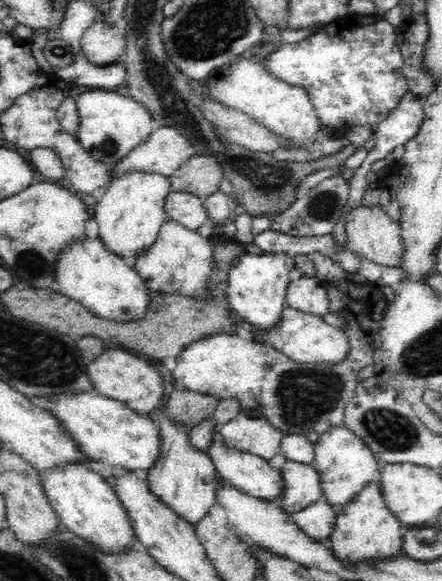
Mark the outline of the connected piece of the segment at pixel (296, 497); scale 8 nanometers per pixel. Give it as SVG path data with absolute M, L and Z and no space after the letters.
M287 461L280 468L287 491L279 500L286 512L294 513L324 496L323 479L313 464Z

